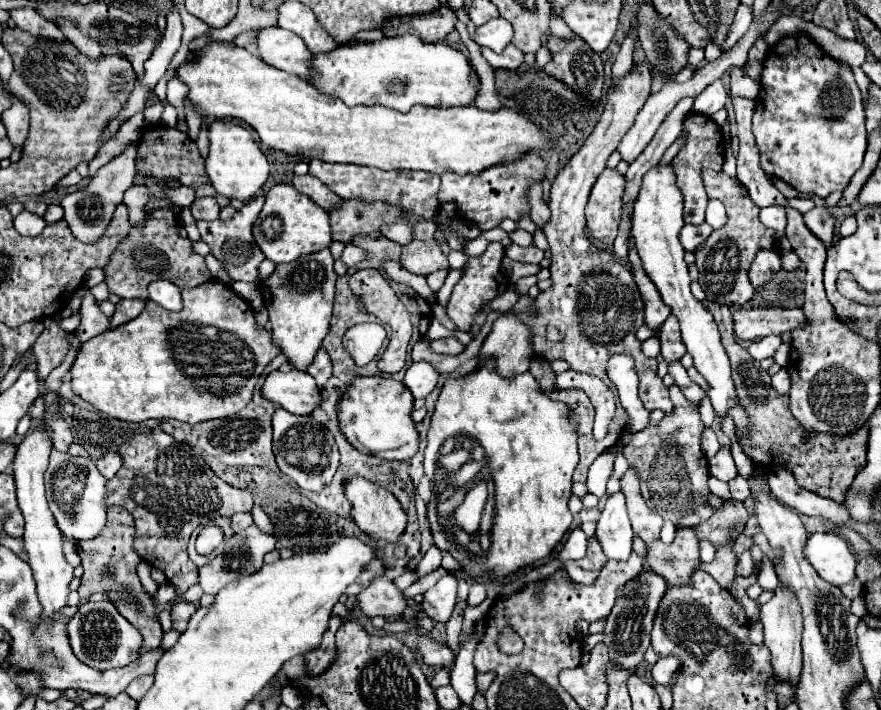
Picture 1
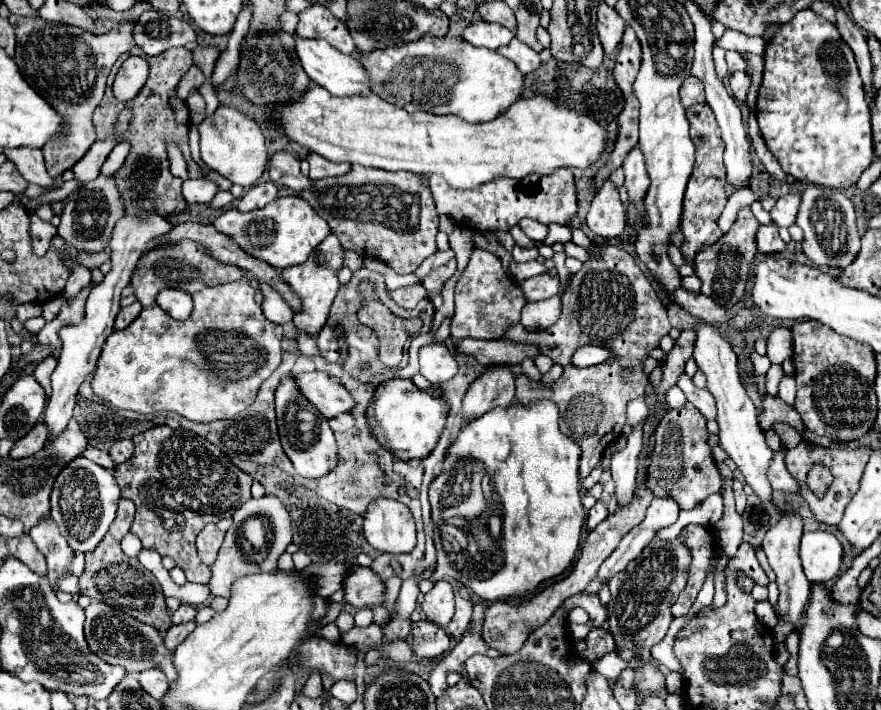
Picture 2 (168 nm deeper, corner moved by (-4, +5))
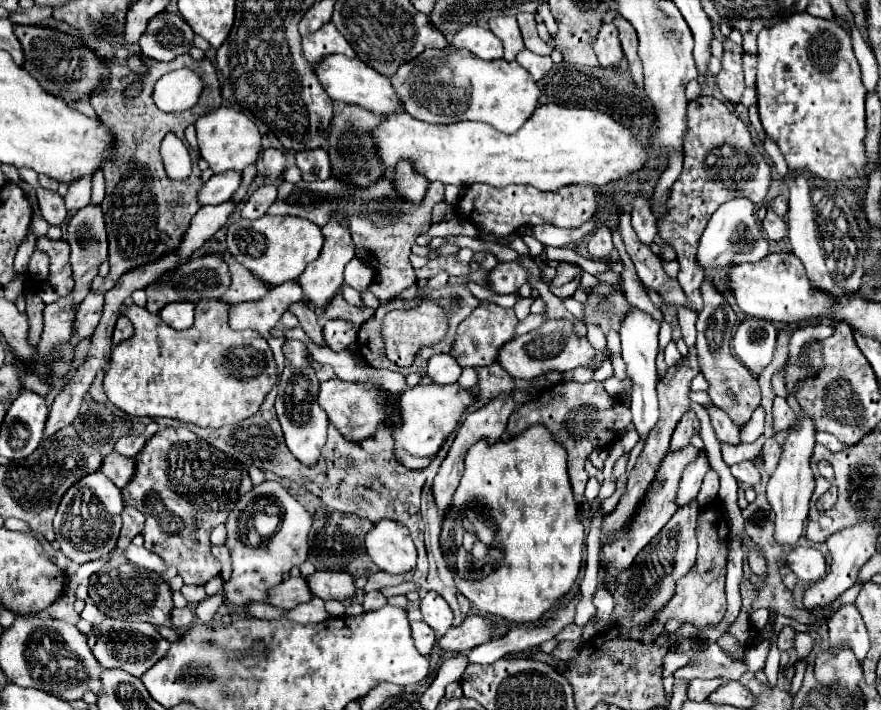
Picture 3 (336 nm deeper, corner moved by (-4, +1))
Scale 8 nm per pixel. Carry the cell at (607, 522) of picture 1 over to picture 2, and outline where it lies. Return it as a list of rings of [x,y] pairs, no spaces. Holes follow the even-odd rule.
[[[643,423],[631,431],[627,445],[619,453],[615,453],[611,459],[611,475],[613,475],[615,499],[617,499],[619,507],[627,507],[633,501],[635,475],[637,475],[637,455],[643,447],[641,429],[643,429]]]

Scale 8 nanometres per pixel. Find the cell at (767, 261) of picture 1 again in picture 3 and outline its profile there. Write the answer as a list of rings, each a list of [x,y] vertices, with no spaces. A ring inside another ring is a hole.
[[[767,209],[767,217],[763,219],[763,229],[767,231],[767,237],[771,241],[781,241],[787,235],[787,223],[785,217],[775,215],[771,209]]]

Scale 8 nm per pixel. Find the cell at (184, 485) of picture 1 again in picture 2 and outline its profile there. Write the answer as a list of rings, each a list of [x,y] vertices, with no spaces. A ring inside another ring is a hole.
[[[161,425],[135,435],[131,441],[135,445],[133,457],[115,467],[121,497],[131,499],[137,507],[131,533],[141,539],[145,549],[171,557],[185,571],[187,581],[209,583],[211,571],[197,557],[195,537],[207,523],[233,517],[251,499],[253,479],[239,471],[219,447],[191,431]]]

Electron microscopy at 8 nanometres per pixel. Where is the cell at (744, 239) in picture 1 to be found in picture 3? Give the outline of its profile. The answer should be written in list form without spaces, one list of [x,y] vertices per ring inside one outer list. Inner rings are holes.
[[[703,281],[701,291],[703,291],[705,307],[703,307],[703,311],[699,313],[699,319],[697,319],[697,345],[695,345],[697,355],[699,355],[701,373],[709,381],[709,395],[711,395],[713,403],[719,409],[727,411],[727,415],[731,417],[731,421],[737,427],[743,427],[743,425],[747,425],[753,411],[761,403],[759,383],[753,379],[753,375],[749,375],[749,371],[739,363],[739,359],[735,359],[731,355],[735,311],[731,311],[729,303],[725,301],[725,297],[719,291],[715,291],[711,281]],[[731,395],[735,395],[735,397],[731,397]]]

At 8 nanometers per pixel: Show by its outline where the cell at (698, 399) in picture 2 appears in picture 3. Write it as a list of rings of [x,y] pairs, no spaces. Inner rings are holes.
[[[711,405],[707,407],[709,415],[711,415],[711,423],[713,423],[713,429],[717,433],[717,439],[721,443],[731,443],[731,445],[739,445],[739,427],[735,427],[731,423],[731,419],[727,419],[727,413],[721,411],[719,407]]]

